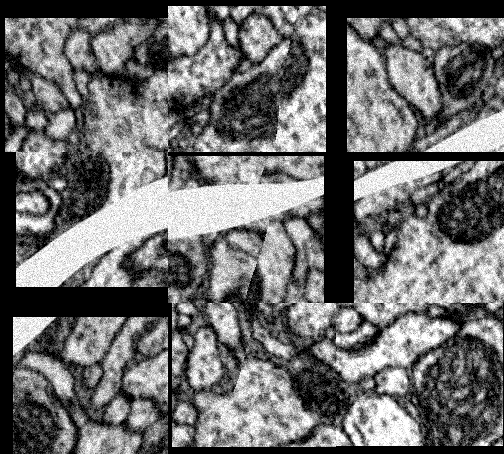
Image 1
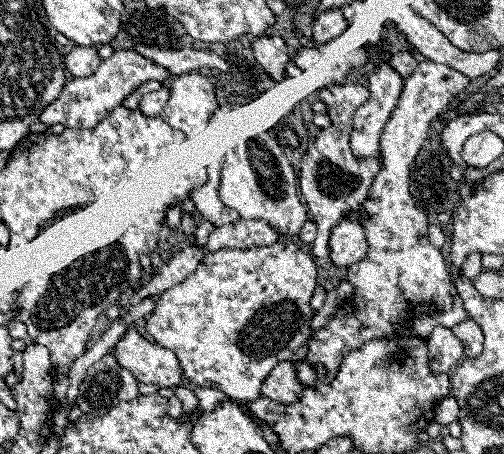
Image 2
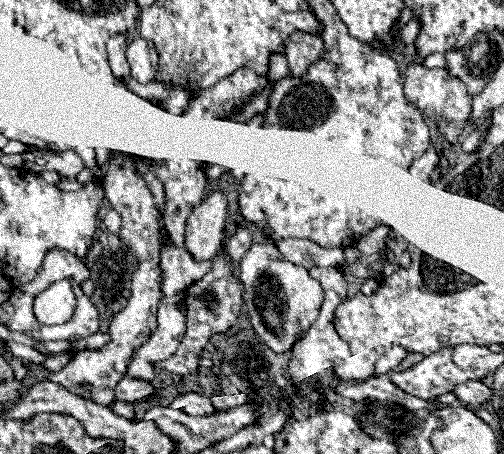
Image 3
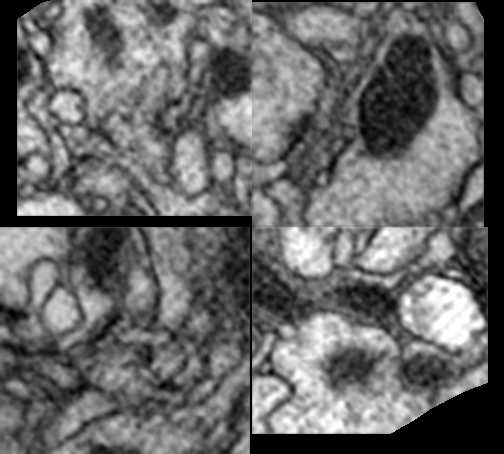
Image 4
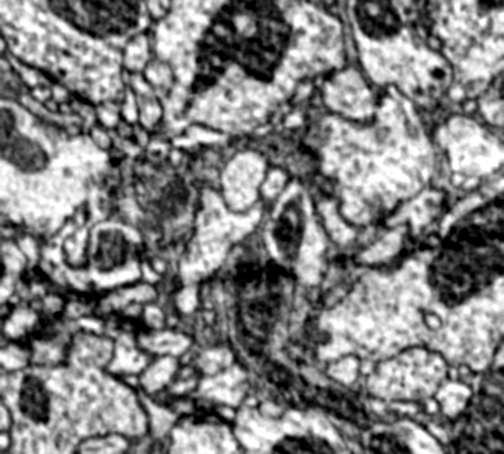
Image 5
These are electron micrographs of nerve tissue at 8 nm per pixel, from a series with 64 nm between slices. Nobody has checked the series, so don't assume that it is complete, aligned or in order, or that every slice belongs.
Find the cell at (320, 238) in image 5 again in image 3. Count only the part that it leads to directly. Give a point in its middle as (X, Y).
(284, 303)

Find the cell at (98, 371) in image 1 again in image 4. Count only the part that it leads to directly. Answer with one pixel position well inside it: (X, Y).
(167, 362)

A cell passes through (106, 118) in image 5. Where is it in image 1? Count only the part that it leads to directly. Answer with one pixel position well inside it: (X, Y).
(49, 97)

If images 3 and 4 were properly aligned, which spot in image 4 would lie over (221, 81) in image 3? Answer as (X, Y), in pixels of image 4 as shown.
(146, 81)

